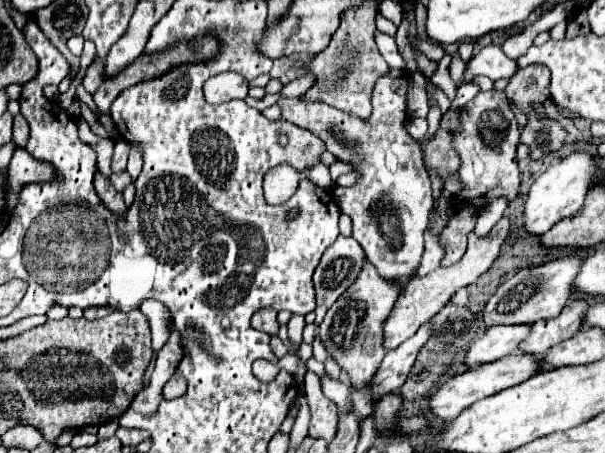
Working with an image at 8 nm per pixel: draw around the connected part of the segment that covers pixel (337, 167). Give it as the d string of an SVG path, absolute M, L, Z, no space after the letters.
M337 161L333 163L330 167L330 175L332 179L332 187L336 187L336 180L338 177L342 174L345 174L348 171L352 171L354 169L353 165L351 163L346 162L340 162Z

